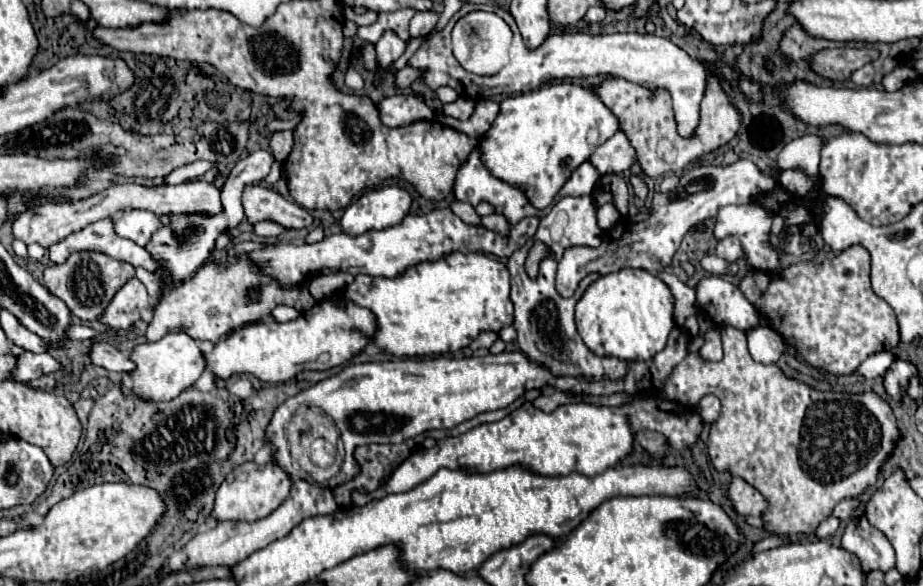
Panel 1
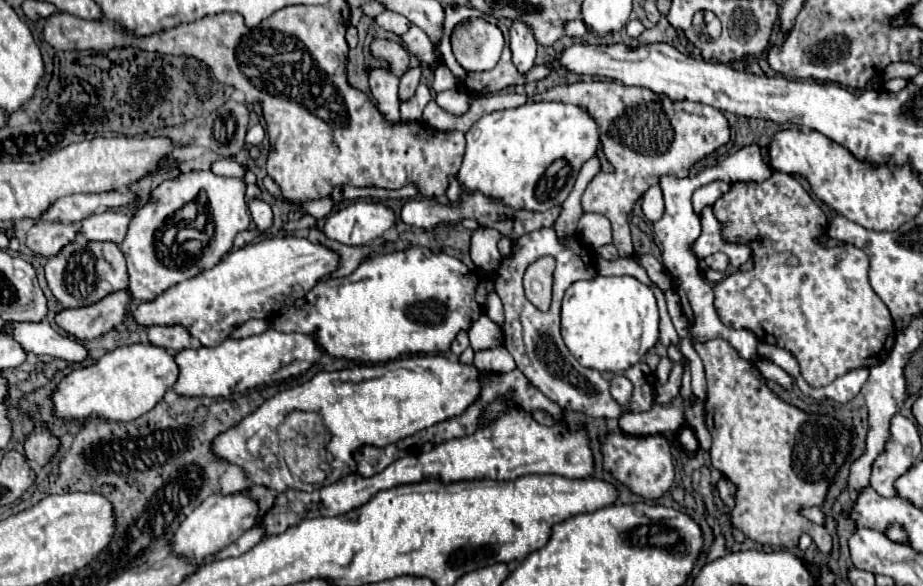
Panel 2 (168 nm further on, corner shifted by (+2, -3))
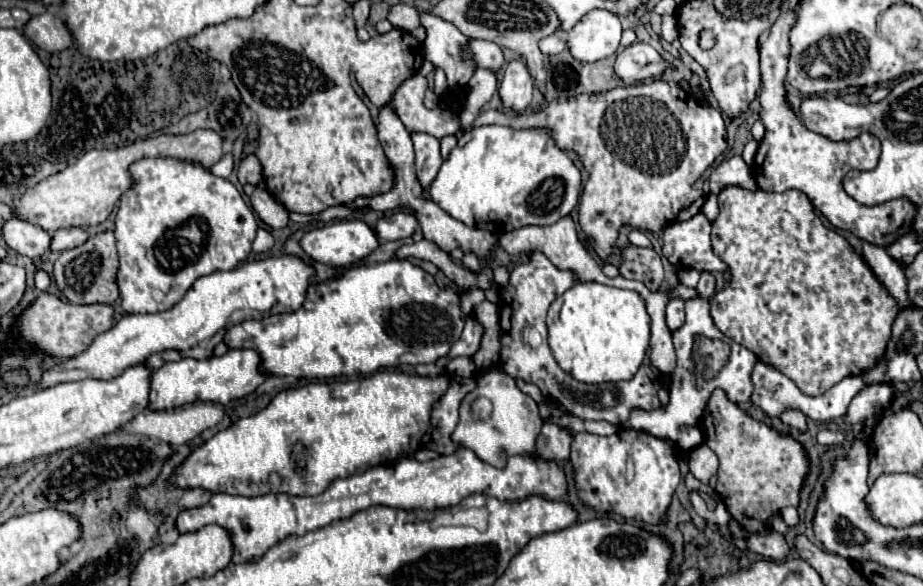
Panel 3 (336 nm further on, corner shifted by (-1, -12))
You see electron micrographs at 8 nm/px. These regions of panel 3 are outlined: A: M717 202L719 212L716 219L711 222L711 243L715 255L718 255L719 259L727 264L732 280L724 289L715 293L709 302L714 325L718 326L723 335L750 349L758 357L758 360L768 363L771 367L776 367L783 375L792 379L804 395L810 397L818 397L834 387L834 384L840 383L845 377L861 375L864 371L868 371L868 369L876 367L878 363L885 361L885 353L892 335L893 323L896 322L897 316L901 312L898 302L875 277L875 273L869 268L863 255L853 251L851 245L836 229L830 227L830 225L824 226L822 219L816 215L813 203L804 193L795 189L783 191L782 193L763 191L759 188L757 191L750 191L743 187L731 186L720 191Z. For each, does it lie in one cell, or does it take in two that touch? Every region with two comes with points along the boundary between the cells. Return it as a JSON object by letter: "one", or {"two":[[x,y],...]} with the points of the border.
{"A":"one"}

